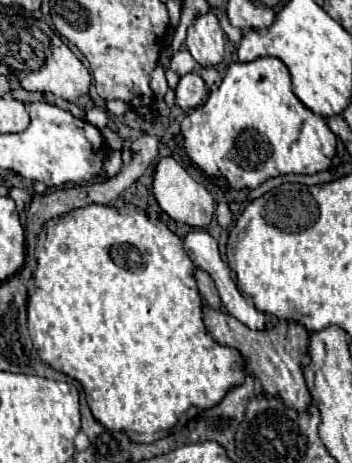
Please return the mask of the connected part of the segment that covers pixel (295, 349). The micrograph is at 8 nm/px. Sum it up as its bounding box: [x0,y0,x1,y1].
[202,303,312,411]

